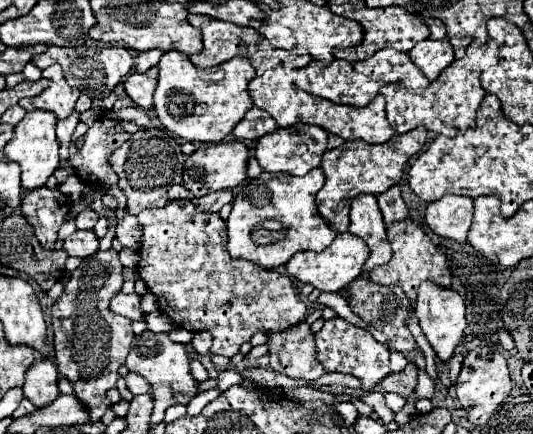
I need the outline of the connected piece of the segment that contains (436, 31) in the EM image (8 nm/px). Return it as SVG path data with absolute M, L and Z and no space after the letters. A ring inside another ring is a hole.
M425 18L425 24L429 26L429 32L431 32L431 40L443 40L443 38L447 38L447 34L445 34L445 26L443 26L443 22L439 20L439 18Z

